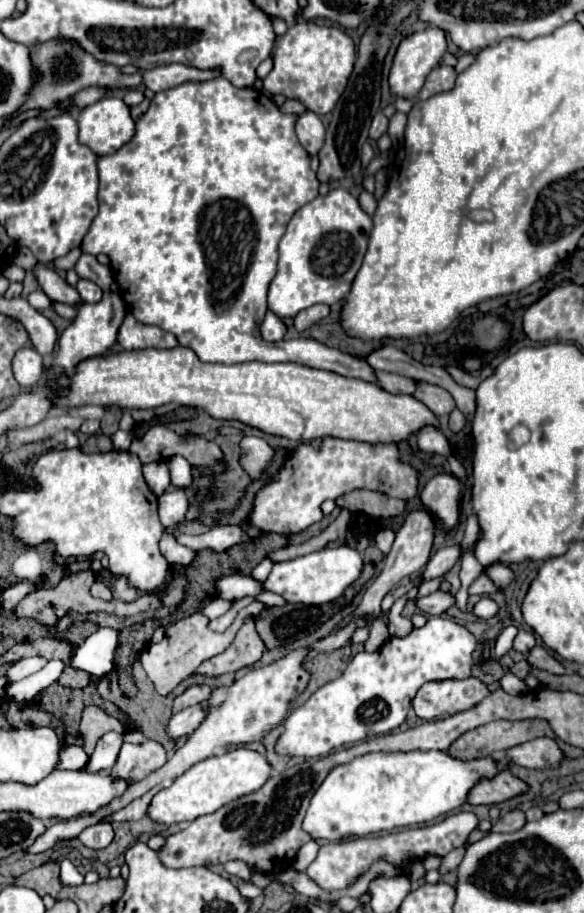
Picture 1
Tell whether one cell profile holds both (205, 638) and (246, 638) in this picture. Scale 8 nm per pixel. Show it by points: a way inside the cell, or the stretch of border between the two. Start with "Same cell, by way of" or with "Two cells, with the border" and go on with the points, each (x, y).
Two cells, with the border (197, 673), (197, 669), (202, 662), (221, 654), (226, 648), (230, 647), (247, 617), (254, 617), (255, 619)

